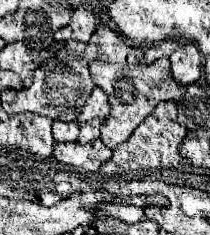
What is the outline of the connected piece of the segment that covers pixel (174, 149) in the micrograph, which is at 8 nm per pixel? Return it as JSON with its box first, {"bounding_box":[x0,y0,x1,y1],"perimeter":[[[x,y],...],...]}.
{"bounding_box":[99,102,188,178],"perimeter":[[[162,102],[154,108],[154,112],[134,130],[134,134],[120,144],[118,148],[114,148],[114,154],[109,161],[101,164],[99,171],[106,174],[126,174],[129,172],[150,172],[156,178],[166,176],[166,170],[172,172],[172,168],[178,168],[184,162],[184,158],[180,156],[180,142],[182,138],[188,134],[186,128],[182,128],[178,124],[178,110],[174,102]]]}

